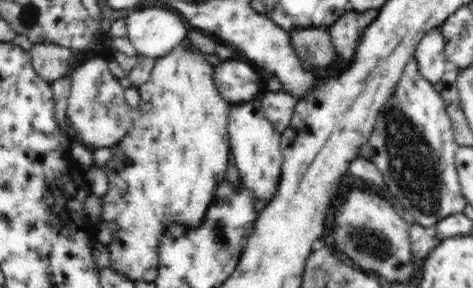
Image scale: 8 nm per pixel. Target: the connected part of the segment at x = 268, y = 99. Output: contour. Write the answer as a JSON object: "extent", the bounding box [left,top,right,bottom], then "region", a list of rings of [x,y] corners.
{"extent":[259,88,297,133],"region":[[[283,88],[277,92],[264,90],[259,98],[266,119],[273,123],[276,131],[284,133],[290,125],[297,99]]]}

